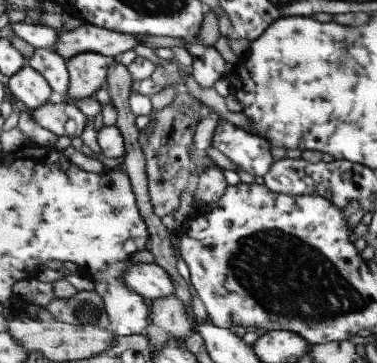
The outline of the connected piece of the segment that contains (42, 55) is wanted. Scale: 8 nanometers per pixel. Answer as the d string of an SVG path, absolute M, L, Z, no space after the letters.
M34 47L32 55L28 57L27 65L39 71L52 86L63 102L68 102L68 87L70 77L62 77L62 67L67 67L67 59L50 49Z

